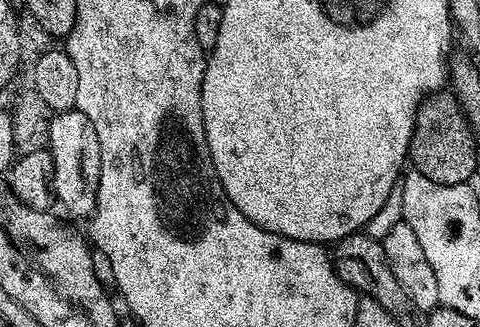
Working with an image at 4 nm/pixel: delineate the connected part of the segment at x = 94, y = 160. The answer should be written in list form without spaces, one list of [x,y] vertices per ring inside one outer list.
[[[78,110],[55,113],[49,122],[47,149],[54,162],[52,190],[58,204],[72,216],[91,217],[96,210],[96,191],[102,170],[102,146],[98,146],[94,122]]]

